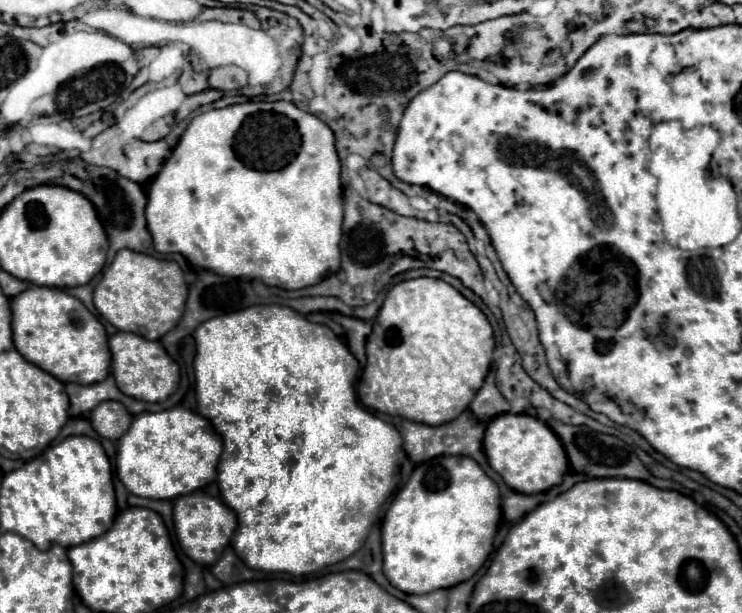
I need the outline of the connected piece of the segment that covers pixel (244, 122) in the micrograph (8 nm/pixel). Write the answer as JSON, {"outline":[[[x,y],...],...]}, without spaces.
{"outline":[[[242,102],[198,114],[172,156],[150,182],[146,222],[160,254],[182,254],[190,264],[228,278],[258,278],[266,286],[298,290],[338,272],[343,223],[341,164],[328,124],[292,102]]]}

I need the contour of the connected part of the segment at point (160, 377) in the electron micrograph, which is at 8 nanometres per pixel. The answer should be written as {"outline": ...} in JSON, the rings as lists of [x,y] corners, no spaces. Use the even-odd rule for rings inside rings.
{"outline":[[[116,332],[110,338],[108,346],[112,352],[112,376],[120,392],[124,392],[126,396],[142,402],[164,402],[176,390],[180,380],[180,368],[166,354],[160,342],[150,342],[130,332]]]}

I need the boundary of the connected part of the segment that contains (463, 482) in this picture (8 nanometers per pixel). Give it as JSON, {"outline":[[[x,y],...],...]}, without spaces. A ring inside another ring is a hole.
{"outline":[[[438,456],[418,464],[384,516],[384,576],[406,594],[452,588],[472,578],[484,564],[498,522],[500,492],[478,462],[468,456]]]}

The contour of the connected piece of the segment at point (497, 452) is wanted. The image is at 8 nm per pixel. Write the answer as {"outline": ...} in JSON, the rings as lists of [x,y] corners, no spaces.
{"outline":[[[500,414],[496,416],[484,436],[484,452],[494,472],[498,472],[504,482],[522,494],[546,492],[562,482],[568,470],[568,458],[556,434],[538,418],[528,414]]]}

